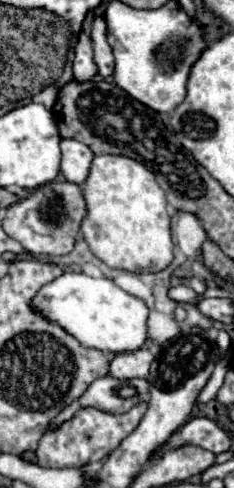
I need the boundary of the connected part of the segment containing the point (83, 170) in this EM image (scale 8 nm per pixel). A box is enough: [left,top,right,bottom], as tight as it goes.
[60,139,94,185]

